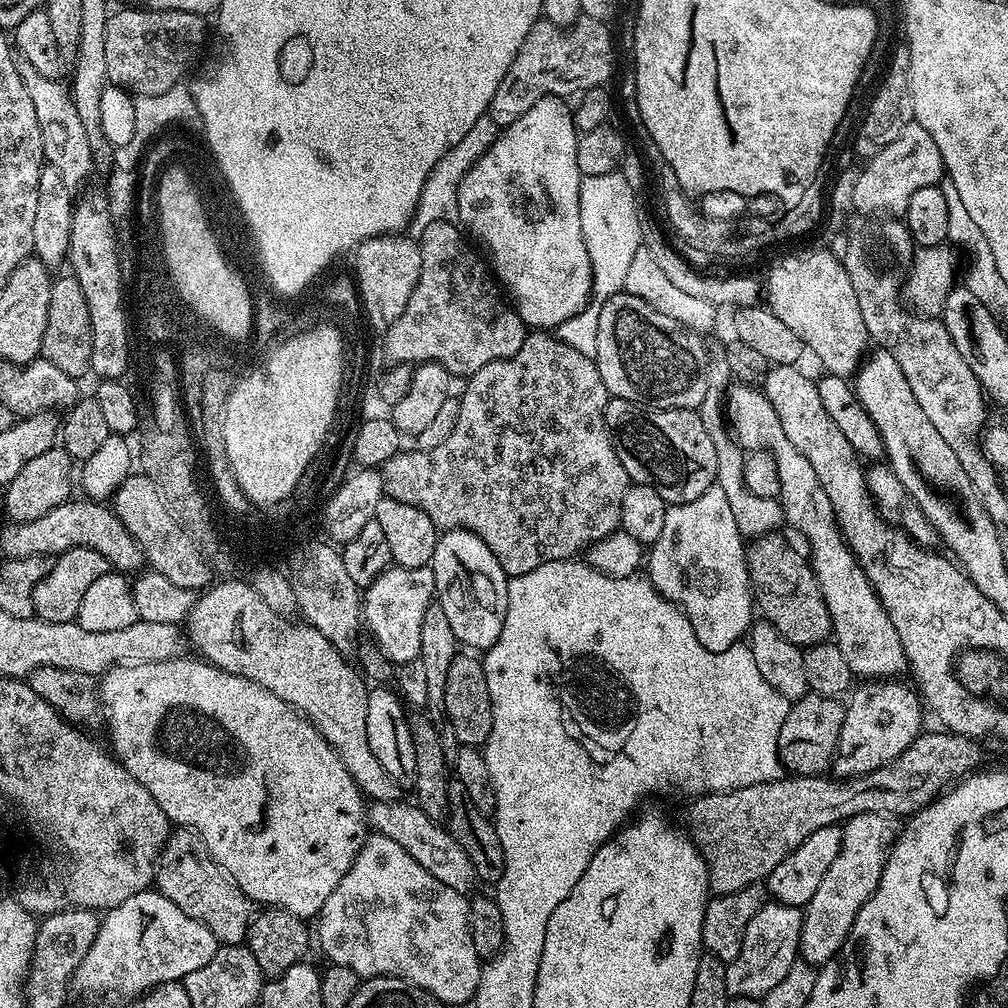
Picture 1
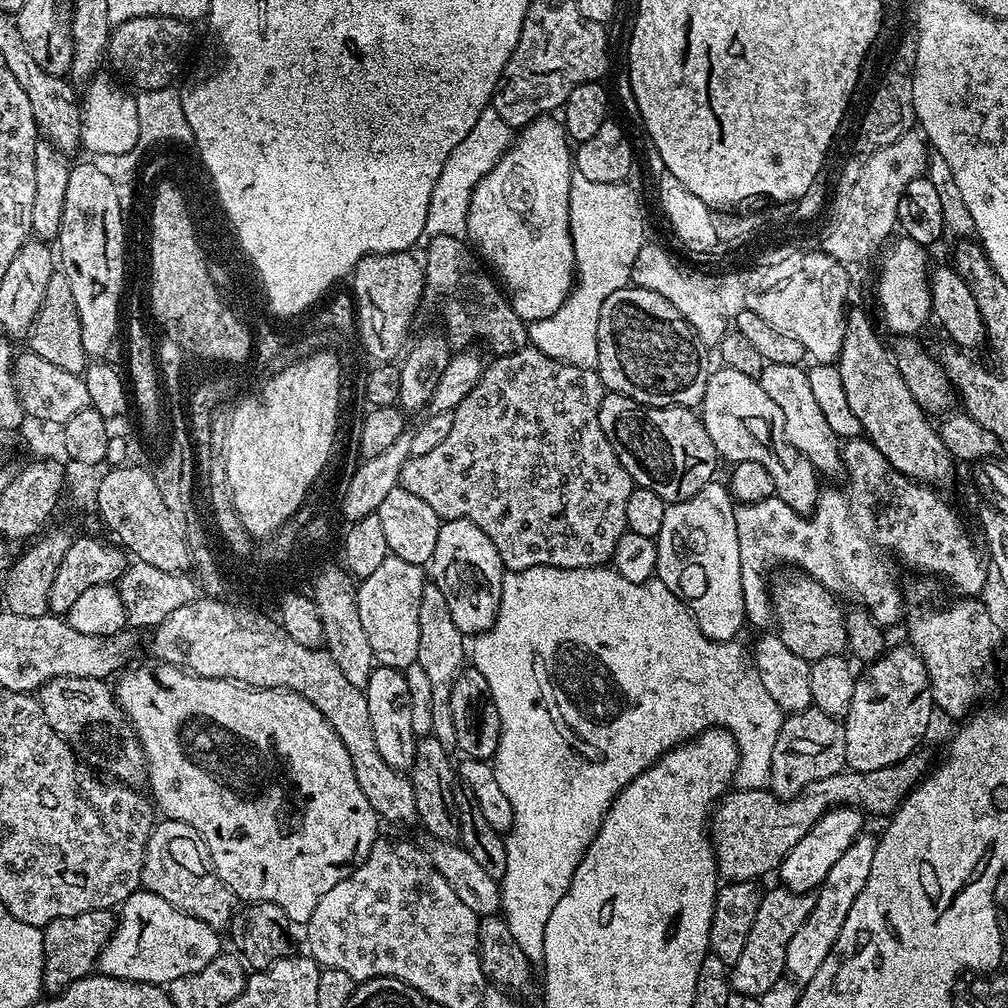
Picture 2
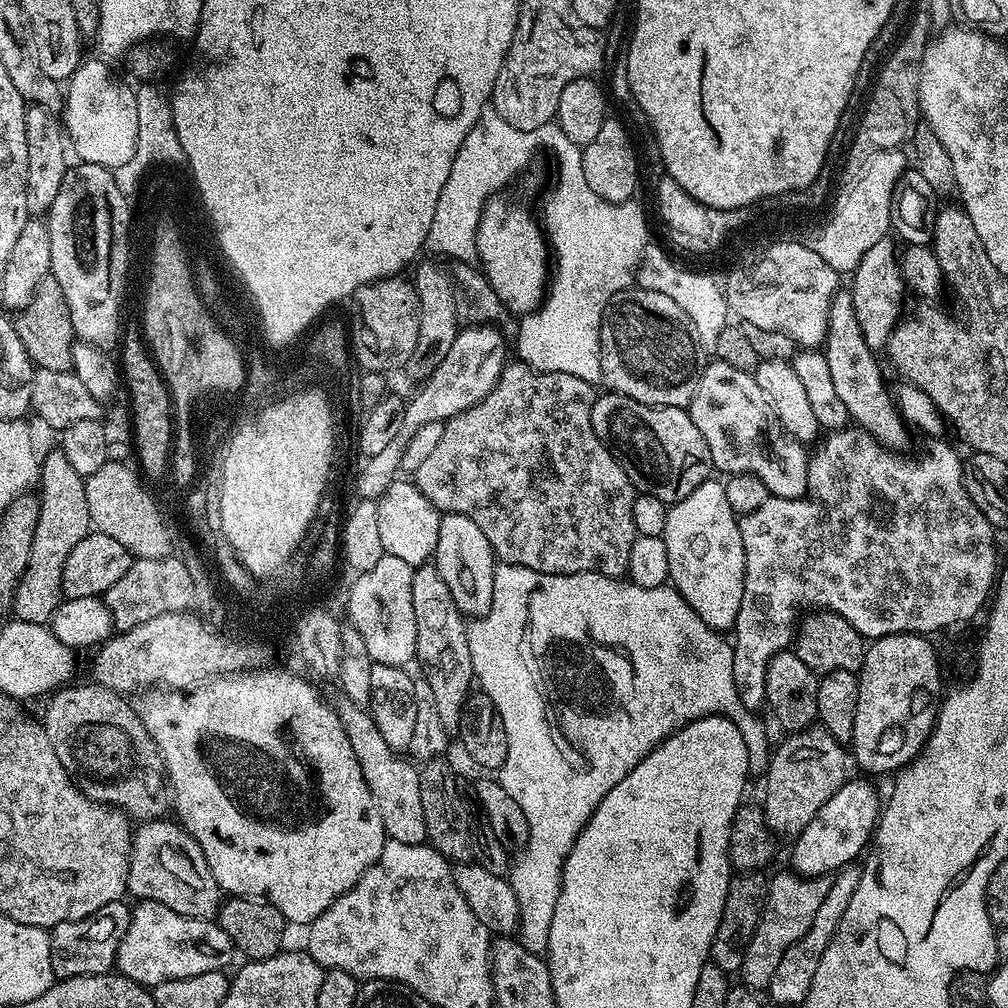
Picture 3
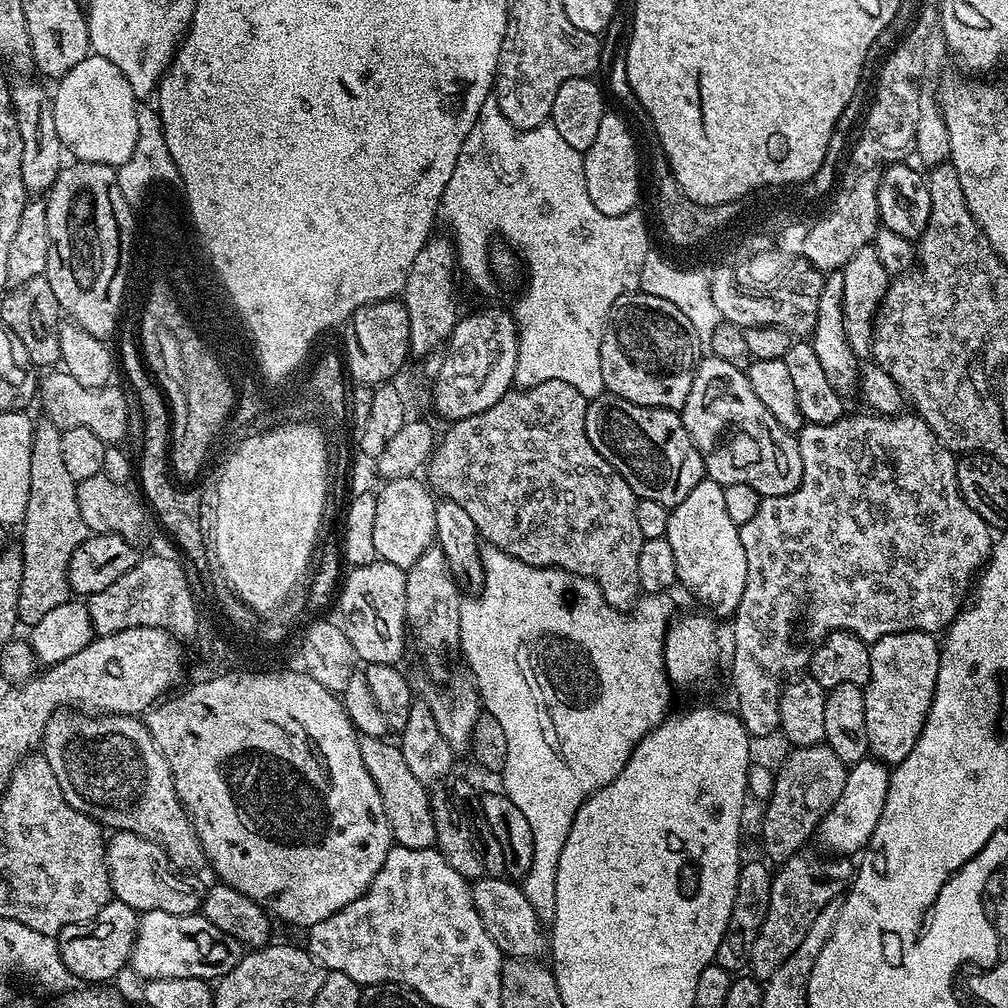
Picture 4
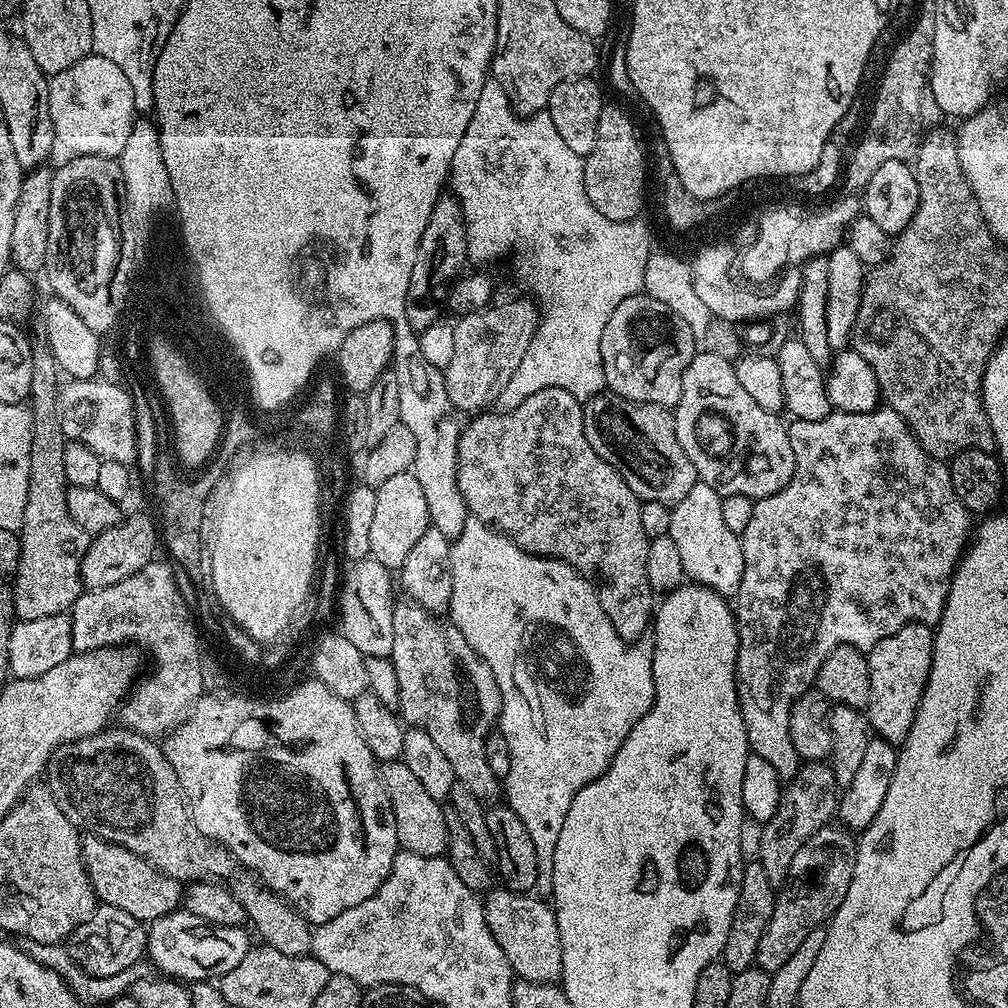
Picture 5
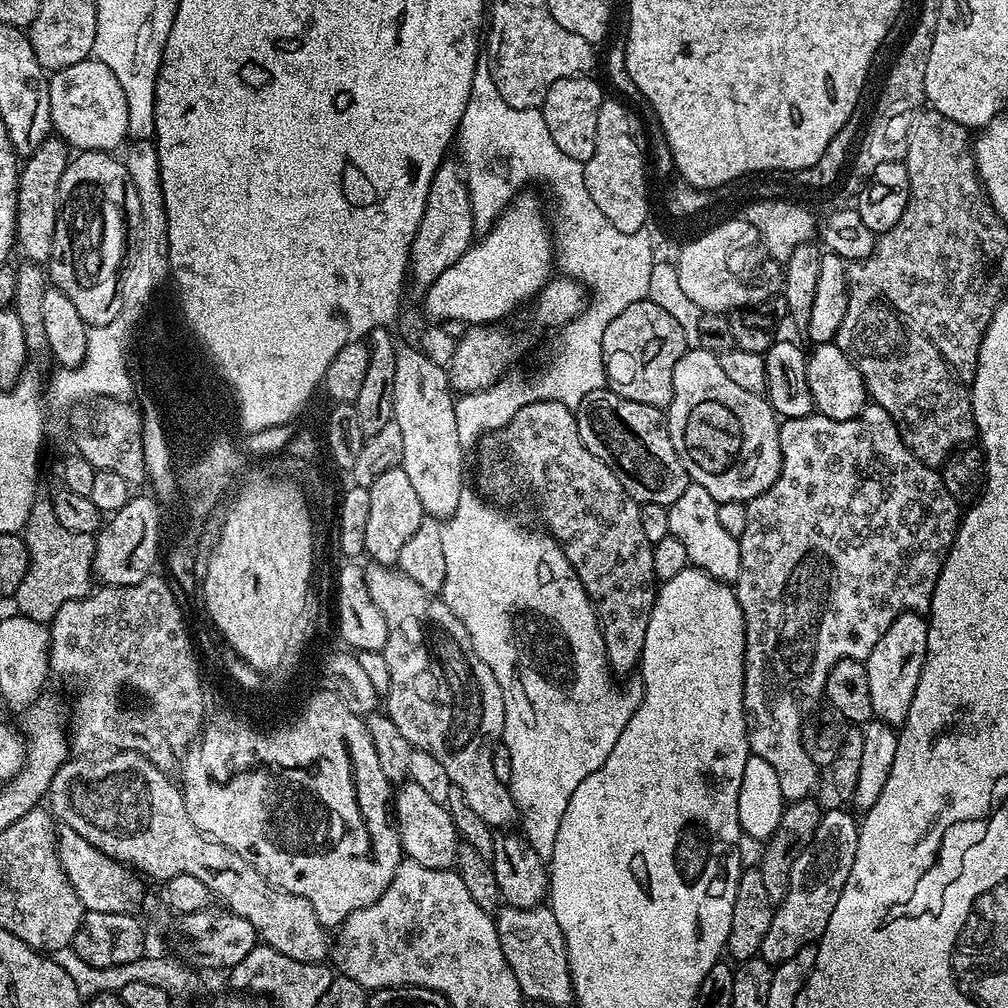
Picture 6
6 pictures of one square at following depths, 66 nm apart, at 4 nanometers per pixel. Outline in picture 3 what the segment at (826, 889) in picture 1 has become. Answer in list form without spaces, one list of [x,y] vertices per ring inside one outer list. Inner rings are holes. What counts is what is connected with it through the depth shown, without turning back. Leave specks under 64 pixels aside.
[[[856,866],[841,868],[835,873],[830,894],[826,894],[822,906],[818,906],[818,914],[814,914],[814,922],[810,922],[810,930],[786,954],[782,954],[782,962],[778,962],[778,970],[774,970],[774,978],[770,978],[766,992],[772,995],[776,1004],[792,1004],[798,1006],[810,994],[810,982],[814,982],[814,974],[818,970],[818,962],[822,962],[822,954],[826,954],[826,946],[834,938],[838,926],[842,922],[842,914],[846,914],[846,906],[850,906],[850,898],[854,898],[854,890],[858,890],[861,869]]]

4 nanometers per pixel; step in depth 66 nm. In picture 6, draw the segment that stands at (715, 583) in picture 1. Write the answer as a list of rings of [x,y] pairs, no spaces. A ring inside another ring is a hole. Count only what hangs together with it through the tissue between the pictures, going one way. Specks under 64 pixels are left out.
[[[689,482],[686,490],[682,490],[682,495],[668,505],[668,513],[670,514],[670,536],[678,538],[678,542],[686,546],[689,565],[701,568],[715,580],[735,582],[742,566],[740,542],[737,536],[730,534],[719,524],[718,501],[707,492],[706,486]]]

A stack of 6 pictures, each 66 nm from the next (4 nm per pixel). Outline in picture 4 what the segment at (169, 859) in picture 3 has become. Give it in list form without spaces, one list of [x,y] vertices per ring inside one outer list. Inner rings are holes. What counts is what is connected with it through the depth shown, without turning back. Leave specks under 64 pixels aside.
[[[113,831],[106,840],[104,863],[108,865],[108,881],[113,897],[138,914],[166,910],[166,914],[191,916],[200,912],[202,888],[188,877],[191,875],[173,868],[168,855],[154,841],[133,832]]]

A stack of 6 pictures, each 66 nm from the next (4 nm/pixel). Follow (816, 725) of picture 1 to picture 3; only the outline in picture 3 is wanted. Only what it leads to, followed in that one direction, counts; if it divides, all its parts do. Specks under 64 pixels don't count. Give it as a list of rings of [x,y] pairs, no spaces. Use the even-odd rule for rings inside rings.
[[[821,726],[803,728],[802,731],[785,735],[783,738],[785,740],[777,748],[775,745],[768,762],[768,785],[764,788],[762,811],[772,833],[780,838],[795,838],[802,834],[802,830],[806,830],[810,818],[814,818],[814,814],[818,814],[818,810],[822,810],[826,801],[850,778],[851,772],[848,771],[854,768],[854,761],[849,749]]]

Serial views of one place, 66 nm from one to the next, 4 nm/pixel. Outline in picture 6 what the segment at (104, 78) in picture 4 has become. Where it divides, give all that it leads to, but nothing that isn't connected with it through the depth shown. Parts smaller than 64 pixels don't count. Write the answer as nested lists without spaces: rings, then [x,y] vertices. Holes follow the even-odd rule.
[[[89,58],[51,73],[50,112],[55,133],[79,151],[112,152],[129,135],[126,94],[114,78],[114,70]],[[76,147],[76,148],[75,148]]]

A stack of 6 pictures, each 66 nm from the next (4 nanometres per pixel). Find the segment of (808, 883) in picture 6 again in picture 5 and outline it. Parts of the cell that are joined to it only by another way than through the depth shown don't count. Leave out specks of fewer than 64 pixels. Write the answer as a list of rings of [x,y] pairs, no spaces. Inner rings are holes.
[[[825,826],[819,828],[802,850],[794,854],[794,862],[788,867],[788,879],[777,891],[774,902],[774,914],[770,914],[770,922],[766,922],[766,930],[762,930],[762,939],[758,942],[758,954],[755,967],[769,974],[778,970],[806,942],[806,934],[815,928],[827,925],[832,915],[842,906],[842,898],[846,898],[846,890],[850,890],[850,878],[856,865],[857,837],[843,826]]]

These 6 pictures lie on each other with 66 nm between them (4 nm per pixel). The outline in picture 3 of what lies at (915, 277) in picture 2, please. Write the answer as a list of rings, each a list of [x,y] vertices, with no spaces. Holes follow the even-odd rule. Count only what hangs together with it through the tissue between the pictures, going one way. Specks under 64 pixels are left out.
[[[885,238],[874,242],[874,246],[862,254],[862,262],[858,262],[855,272],[850,276],[854,314],[858,314],[858,326],[862,326],[865,342],[874,350],[883,349],[887,345],[888,335],[900,323],[900,307],[904,304],[904,292],[906,293],[904,275],[900,272],[898,248],[890,241],[891,239]]]

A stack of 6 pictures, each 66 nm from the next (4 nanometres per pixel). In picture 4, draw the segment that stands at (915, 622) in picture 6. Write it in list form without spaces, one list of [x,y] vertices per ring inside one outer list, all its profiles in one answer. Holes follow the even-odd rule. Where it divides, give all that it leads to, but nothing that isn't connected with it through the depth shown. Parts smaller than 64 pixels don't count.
[[[899,632],[870,644],[870,678],[863,685],[868,751],[883,764],[895,766],[914,750],[926,722],[938,678],[940,644],[931,632]]]

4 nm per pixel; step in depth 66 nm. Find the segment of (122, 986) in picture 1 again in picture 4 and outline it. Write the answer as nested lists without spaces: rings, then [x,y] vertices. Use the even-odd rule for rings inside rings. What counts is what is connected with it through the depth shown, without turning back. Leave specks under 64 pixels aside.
[[[150,910],[138,916],[140,925],[132,947],[131,971],[140,975],[141,981],[158,978],[198,978],[215,982],[238,966],[242,946],[230,934],[222,934],[214,922],[202,914],[183,916],[166,914],[166,910]]]

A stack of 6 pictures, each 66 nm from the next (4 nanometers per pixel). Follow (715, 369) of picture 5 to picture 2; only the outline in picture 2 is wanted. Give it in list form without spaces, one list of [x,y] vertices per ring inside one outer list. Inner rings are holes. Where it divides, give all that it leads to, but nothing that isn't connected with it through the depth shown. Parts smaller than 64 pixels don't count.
[[[718,367],[706,382],[704,399],[698,405],[699,415],[706,426],[706,434],[714,442],[717,453],[728,462],[762,462],[774,478],[776,497],[801,514],[811,513],[822,491],[822,480],[816,467],[802,453],[788,444],[782,422],[782,410],[774,406],[770,394],[762,390],[757,377],[747,377],[741,371]]]

